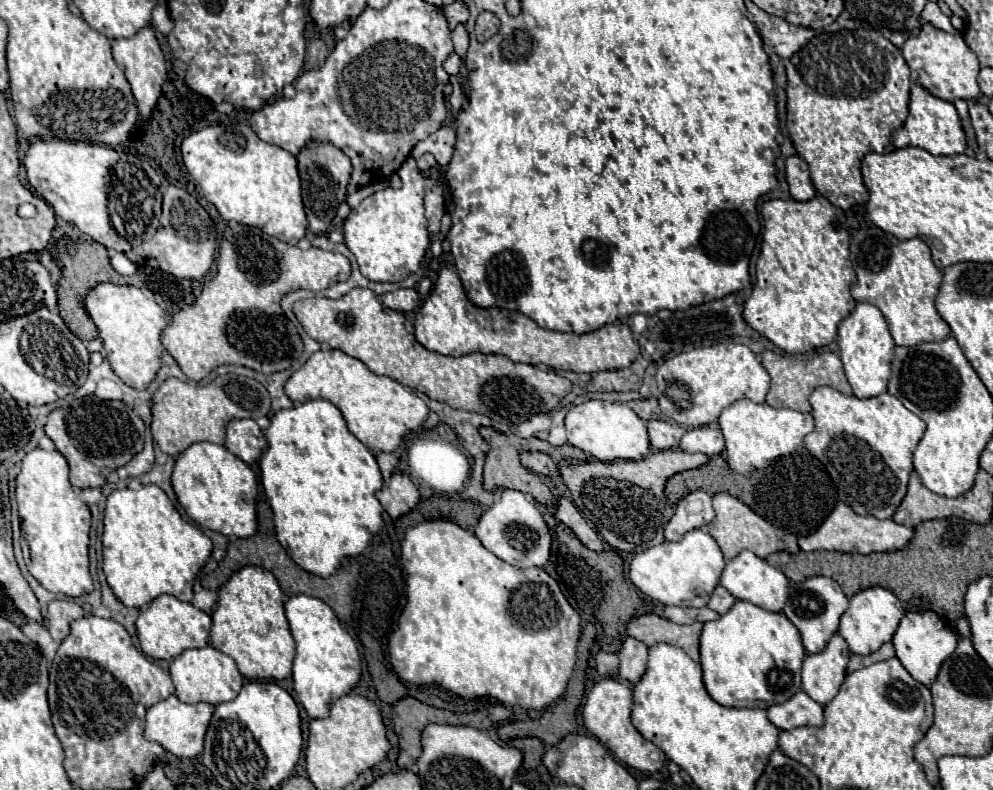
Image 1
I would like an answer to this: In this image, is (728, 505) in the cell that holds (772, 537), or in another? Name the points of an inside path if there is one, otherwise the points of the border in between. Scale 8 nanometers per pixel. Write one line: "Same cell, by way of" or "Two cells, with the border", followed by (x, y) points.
Same cell, by way of (765, 528)

